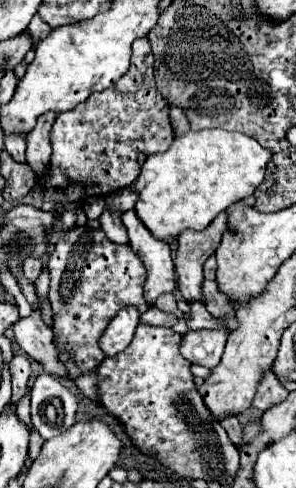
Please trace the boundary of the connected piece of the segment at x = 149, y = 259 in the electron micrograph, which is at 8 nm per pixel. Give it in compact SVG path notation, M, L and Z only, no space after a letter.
M133 209L121 213L121 221L127 227L133 253L143 261L147 269L145 299L149 305L153 305L159 295L171 293L175 289L175 267L171 249L165 241L157 241L147 231L147 227L141 223Z

